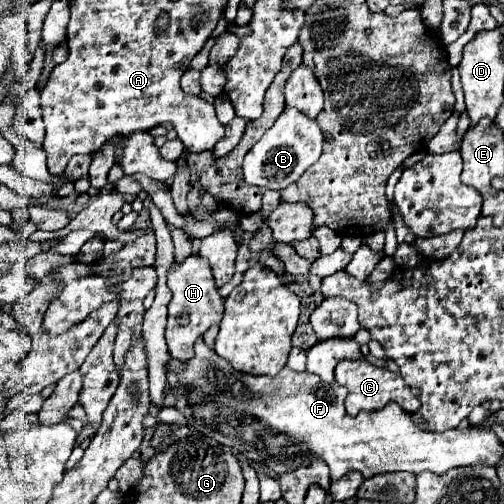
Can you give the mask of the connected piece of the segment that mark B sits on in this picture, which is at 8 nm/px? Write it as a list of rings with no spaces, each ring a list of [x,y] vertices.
[[[285,109],[275,121],[275,125],[269,131],[265,131],[261,141],[255,143],[245,155],[243,179],[249,185],[281,191],[293,181],[297,181],[307,171],[307,167],[311,167],[319,159],[323,141],[323,133],[313,119],[305,117],[297,109]]]

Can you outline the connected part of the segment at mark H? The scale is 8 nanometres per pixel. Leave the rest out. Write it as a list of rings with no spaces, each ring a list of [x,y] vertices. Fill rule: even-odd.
[[[189,255],[183,261],[175,261],[167,275],[167,285],[173,291],[173,299],[167,307],[167,329],[165,341],[171,357],[179,361],[187,361],[193,357],[193,343],[199,335],[203,335],[213,323],[219,323],[223,317],[223,299],[213,281],[213,273],[209,265],[199,255]]]

